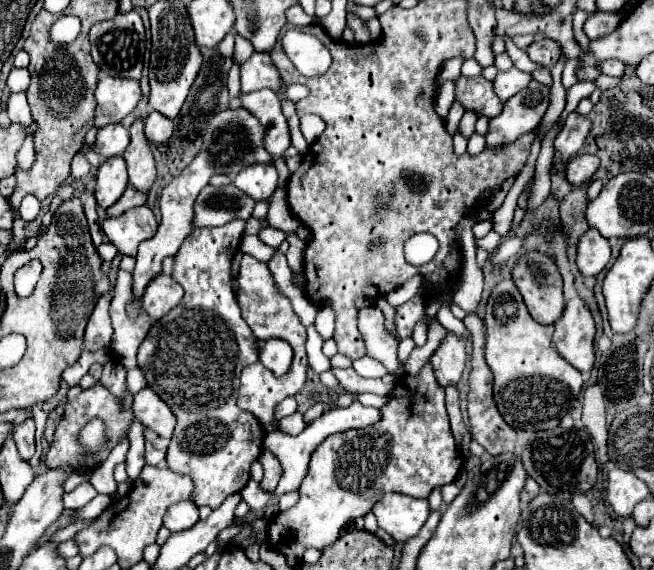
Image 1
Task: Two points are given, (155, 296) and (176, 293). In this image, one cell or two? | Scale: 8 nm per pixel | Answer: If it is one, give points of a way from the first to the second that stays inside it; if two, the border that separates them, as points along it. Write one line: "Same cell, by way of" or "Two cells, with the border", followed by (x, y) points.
Same cell, by way of (164, 291)

